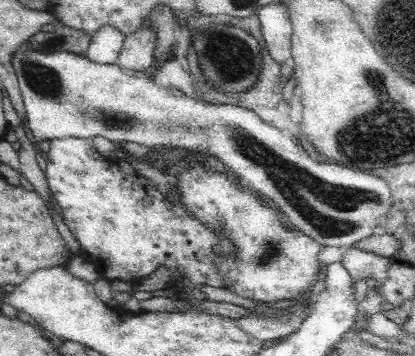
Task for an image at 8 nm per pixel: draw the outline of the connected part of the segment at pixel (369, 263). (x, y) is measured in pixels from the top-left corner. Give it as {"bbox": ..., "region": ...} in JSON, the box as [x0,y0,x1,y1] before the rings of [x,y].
{"bbox":[341,250,392,283],"region":[[[357,250],[343,251],[342,255],[341,263],[352,275],[354,282],[370,277],[376,279],[378,283],[382,283],[386,278],[386,270],[392,264],[392,260],[388,257],[364,254]]]}

